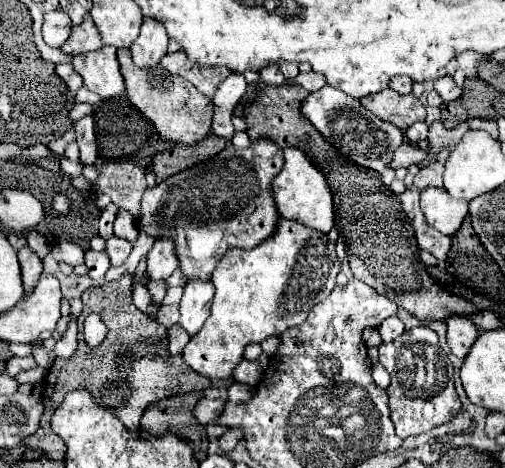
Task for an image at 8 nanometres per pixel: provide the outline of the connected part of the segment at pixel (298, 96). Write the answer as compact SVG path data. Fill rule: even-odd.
M260 83L258 87L260 93L256 101L252 101L250 107L244 107L244 119L248 125L246 133L252 143L270 139L280 149L298 147L308 155L314 167L324 173L328 185L338 185L330 191L334 197L334 223L338 227L338 239L346 247L354 277L394 301L398 307L406 309L416 319L444 321L450 313L472 313L474 307L468 301L444 289L426 273L426 267L420 267L422 263L416 235L406 221L398 195L382 183L382 171L356 163L350 155L342 155L334 145L328 145L328 139L324 139L306 117L302 117L300 105L308 97L306 89L294 89L294 85L286 83L280 87Z

